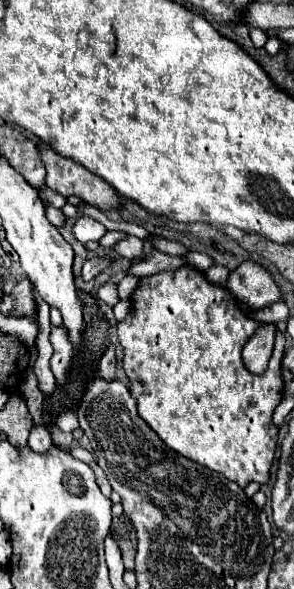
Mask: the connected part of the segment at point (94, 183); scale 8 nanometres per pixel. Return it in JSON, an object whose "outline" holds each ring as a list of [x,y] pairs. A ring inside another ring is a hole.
{"outline":[[[39,148],[41,158],[47,168],[47,186],[61,196],[77,194],[81,200],[95,204],[103,210],[113,210],[119,206],[117,192],[95,174],[85,170],[81,164],[67,160],[53,152],[51,148]]]}

